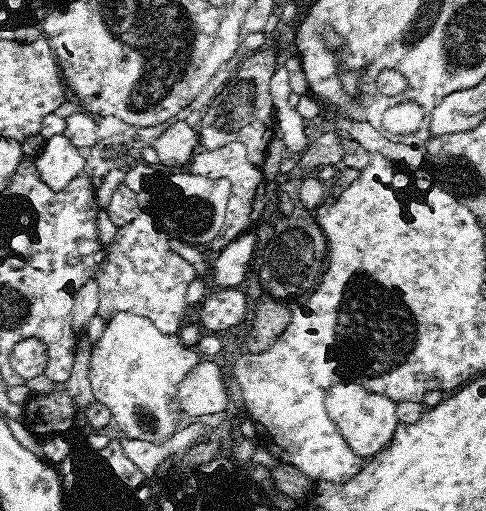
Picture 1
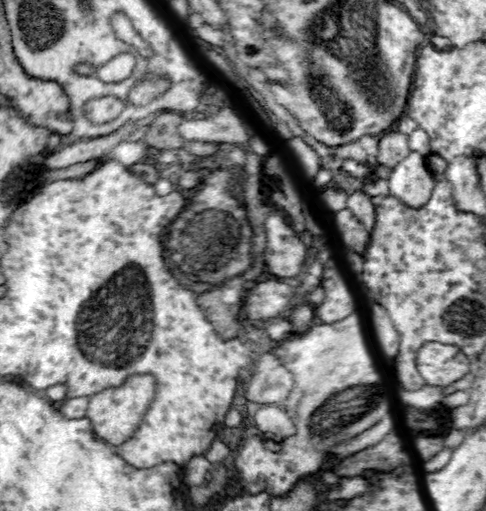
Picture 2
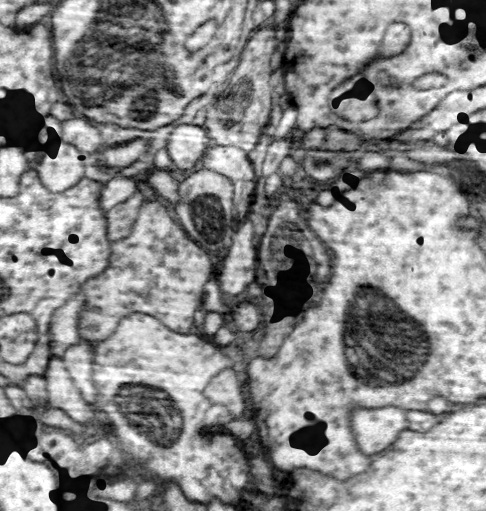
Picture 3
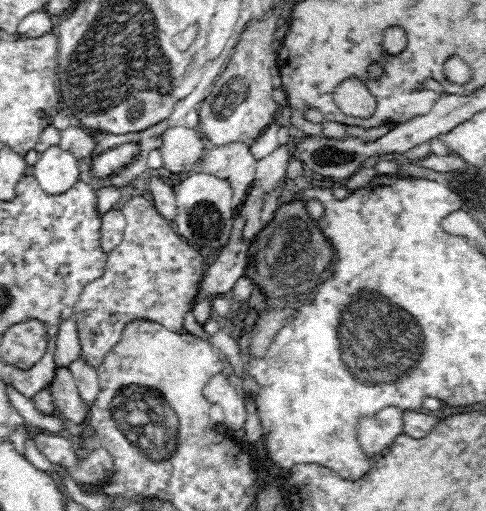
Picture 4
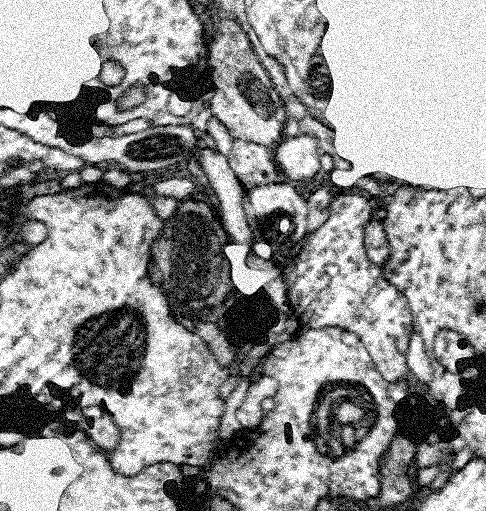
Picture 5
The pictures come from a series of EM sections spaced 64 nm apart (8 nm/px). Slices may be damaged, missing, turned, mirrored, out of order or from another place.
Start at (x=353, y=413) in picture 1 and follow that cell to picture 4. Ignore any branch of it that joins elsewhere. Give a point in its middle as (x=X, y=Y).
(x=374, y=433)

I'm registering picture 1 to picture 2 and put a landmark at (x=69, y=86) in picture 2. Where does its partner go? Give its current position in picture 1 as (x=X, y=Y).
(x=435, y=96)

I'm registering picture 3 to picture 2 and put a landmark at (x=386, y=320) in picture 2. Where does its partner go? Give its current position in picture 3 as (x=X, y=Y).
(x=71, y=297)

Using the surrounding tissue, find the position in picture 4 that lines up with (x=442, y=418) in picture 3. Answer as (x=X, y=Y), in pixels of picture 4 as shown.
(x=435, y=419)

